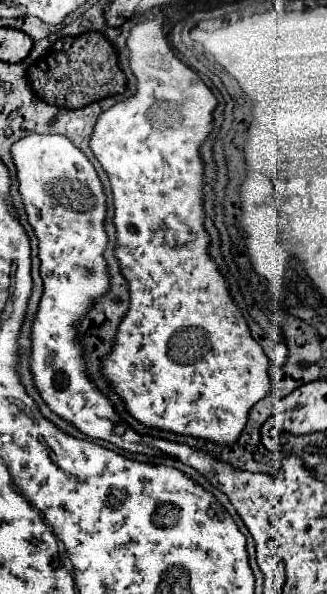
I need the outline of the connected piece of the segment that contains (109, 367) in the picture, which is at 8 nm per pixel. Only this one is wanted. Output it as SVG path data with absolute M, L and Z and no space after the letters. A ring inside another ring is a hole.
M159 19L135 25L127 47L131 51L129 65L139 81L137 93L105 111L97 119L91 137L91 149L111 181L117 227L115 257L121 263L121 273L125 273L131 293L129 315L121 321L117 343L103 361L103 373L123 397L127 411L143 425L229 445L243 431L249 409L267 397L271 361L259 341L253 339L241 309L229 293L227 279L209 255L209 233L203 225L205 165L201 161L201 145L213 131L217 99L203 79L177 59ZM169 213L177 213L197 233L193 243L171 247L151 235L151 229L161 227L163 217Z

